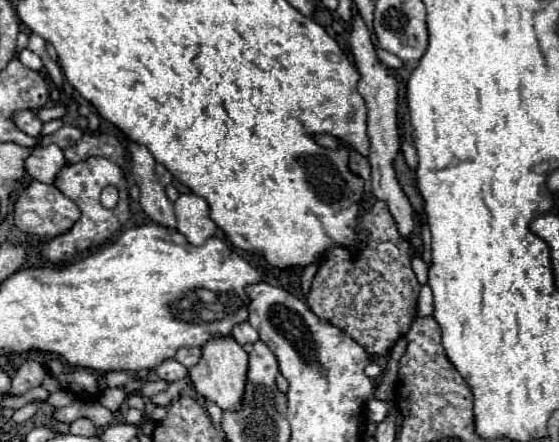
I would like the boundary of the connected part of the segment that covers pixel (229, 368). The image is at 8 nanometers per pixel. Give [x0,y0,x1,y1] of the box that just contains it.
[190,338,248,410]

